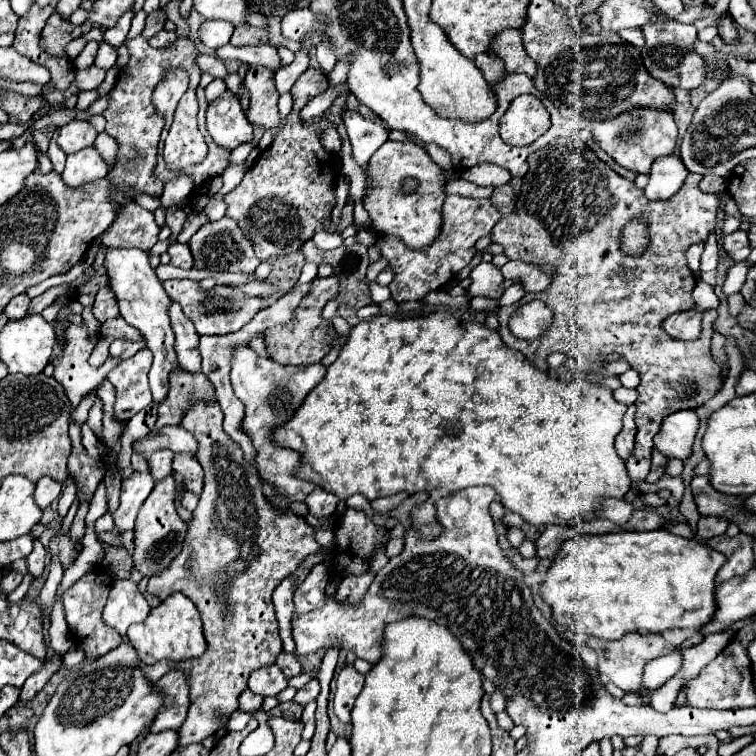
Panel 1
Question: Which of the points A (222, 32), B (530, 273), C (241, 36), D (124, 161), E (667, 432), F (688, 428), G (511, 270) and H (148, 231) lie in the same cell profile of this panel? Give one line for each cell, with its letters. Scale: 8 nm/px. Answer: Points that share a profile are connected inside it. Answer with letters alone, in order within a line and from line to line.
A
B G
C
D
E F
H

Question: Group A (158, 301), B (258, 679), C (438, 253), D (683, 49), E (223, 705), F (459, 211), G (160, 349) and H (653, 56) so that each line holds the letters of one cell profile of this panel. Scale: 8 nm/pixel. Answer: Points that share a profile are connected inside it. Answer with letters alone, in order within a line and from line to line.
A G
B
C F
D H
E

